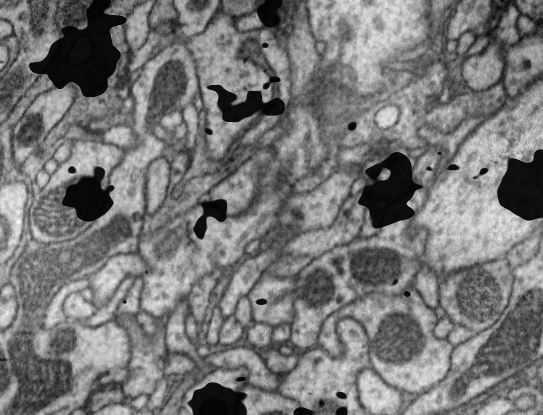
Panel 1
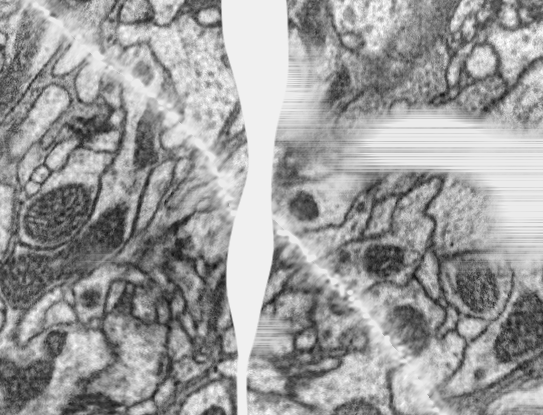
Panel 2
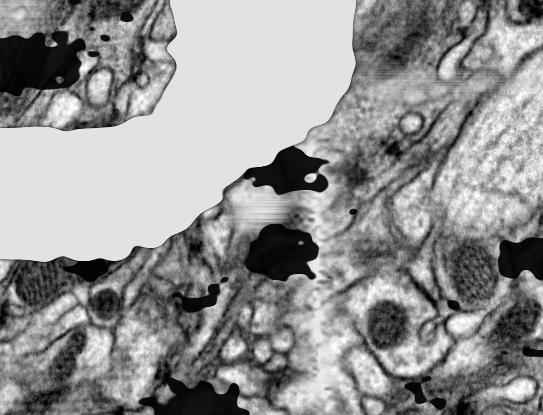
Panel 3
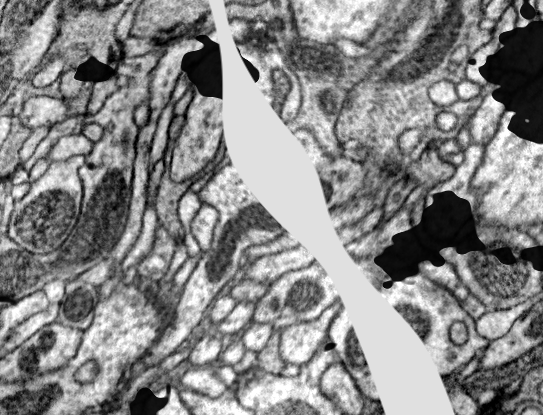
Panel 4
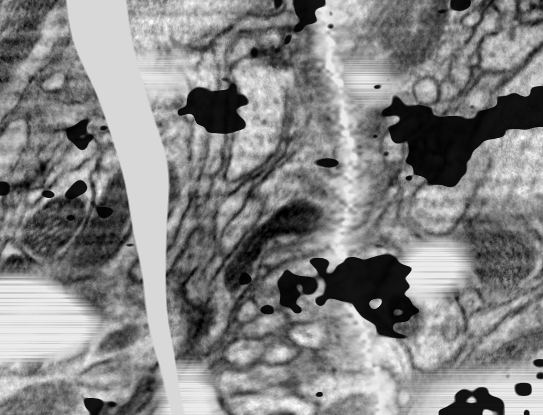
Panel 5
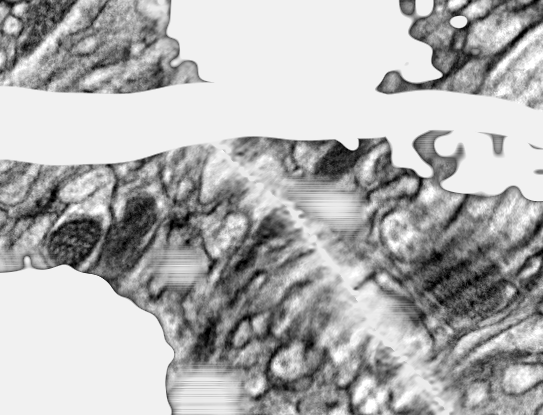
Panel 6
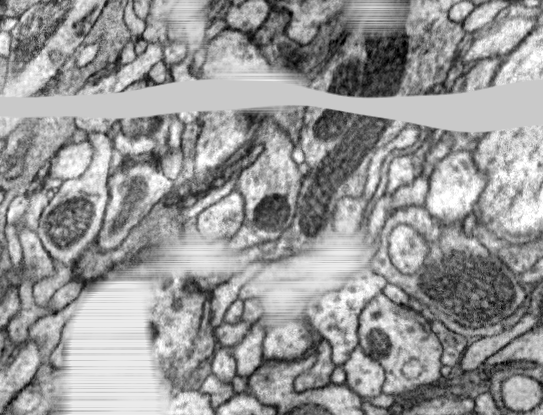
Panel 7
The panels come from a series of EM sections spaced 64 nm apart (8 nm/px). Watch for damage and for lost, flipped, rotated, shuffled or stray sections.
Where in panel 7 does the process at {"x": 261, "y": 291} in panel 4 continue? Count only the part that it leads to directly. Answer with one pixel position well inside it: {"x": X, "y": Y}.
{"x": 253, "y": 311}

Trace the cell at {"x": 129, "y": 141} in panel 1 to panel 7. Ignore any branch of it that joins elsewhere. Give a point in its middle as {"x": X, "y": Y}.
{"x": 71, "y": 162}

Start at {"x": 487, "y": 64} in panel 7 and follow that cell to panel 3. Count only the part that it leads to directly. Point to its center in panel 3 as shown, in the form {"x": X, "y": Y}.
{"x": 443, "y": 133}

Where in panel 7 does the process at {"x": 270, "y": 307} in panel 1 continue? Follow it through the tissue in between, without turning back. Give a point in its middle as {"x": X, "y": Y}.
{"x": 227, "y": 334}

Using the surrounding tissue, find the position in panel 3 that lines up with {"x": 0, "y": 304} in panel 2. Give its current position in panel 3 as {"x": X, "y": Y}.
{"x": 16, "y": 308}

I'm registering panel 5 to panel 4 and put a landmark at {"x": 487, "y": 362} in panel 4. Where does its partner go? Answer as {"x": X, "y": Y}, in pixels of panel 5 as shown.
{"x": 469, "y": 360}

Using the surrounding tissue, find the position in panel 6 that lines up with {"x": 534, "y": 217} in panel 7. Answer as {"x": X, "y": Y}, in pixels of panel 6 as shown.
{"x": 525, "y": 213}

